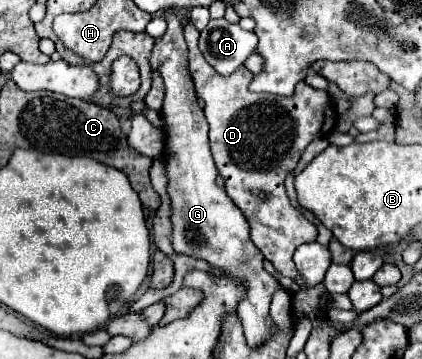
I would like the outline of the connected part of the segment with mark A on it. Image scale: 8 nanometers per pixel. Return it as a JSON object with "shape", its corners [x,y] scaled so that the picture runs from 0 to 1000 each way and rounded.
{"shape":[[[500,53],[476,86],[472,136],[519,209],[547,209],[604,142],[604,92],[533,53]]]}

